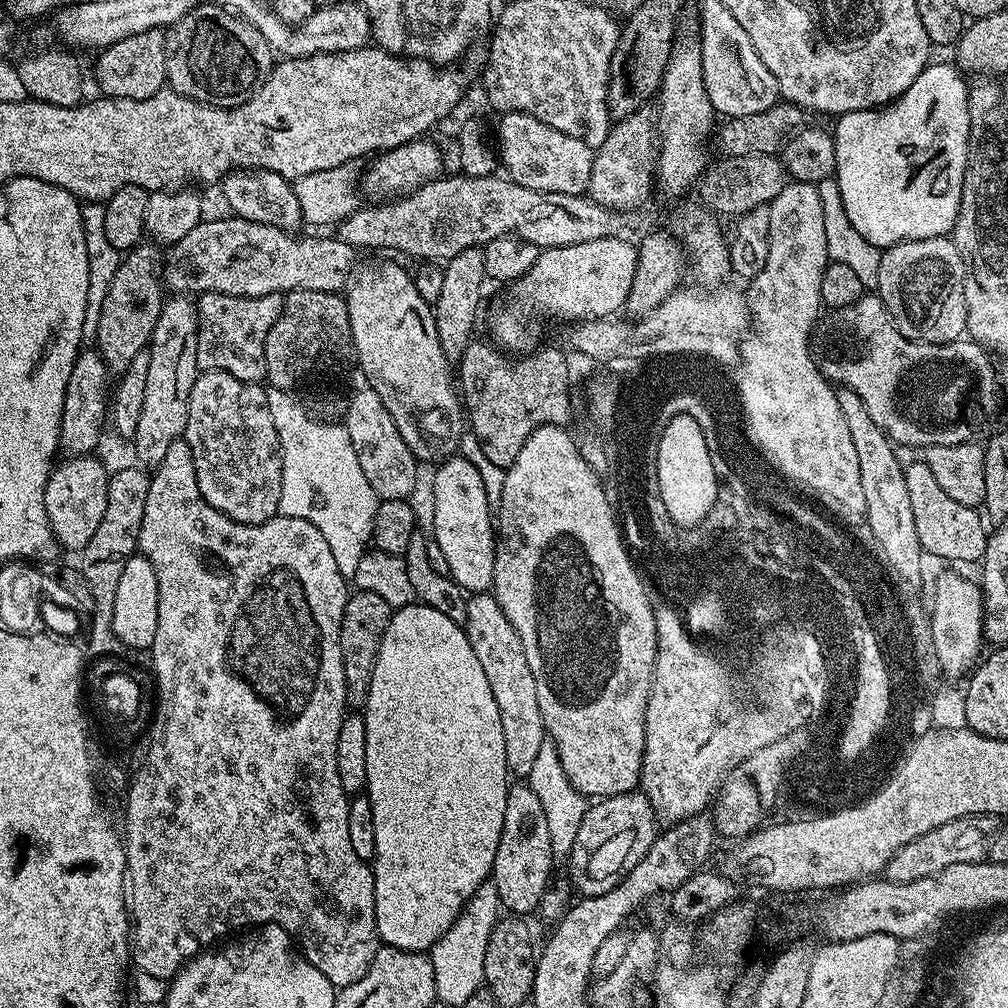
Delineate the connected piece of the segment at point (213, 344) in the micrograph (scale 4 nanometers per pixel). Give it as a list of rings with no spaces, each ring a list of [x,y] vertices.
[[[221,292],[199,293],[195,301],[198,350],[196,367],[205,372],[225,372],[251,384],[267,377],[264,347],[266,336],[278,322],[285,297],[279,292],[265,296],[227,296]]]

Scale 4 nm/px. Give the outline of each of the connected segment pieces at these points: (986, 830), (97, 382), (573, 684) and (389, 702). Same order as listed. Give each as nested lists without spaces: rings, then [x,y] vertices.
[[[963,816],[946,822],[898,849],[888,863],[887,879],[893,880],[895,884],[909,884],[918,878],[938,874],[946,870],[946,866],[979,864],[989,855],[990,841],[995,836],[997,827],[998,820],[994,816]]]
[[[81,351],[72,367],[70,382],[66,382],[66,394],[62,402],[59,451],[63,453],[65,457],[87,456],[97,451],[95,449],[96,443],[99,442],[100,434],[104,430],[104,424],[106,428],[106,421],[110,416],[110,384],[108,388],[108,380],[110,381],[110,373],[107,366],[104,365],[104,360],[100,357],[99,351]]]
[[[543,424],[541,428],[536,428],[534,434],[526,438],[516,461],[504,472],[504,482],[498,489],[500,528],[498,524],[494,582],[490,591],[495,596],[498,606],[502,606],[502,614],[510,618],[510,626],[514,626],[514,630],[518,630],[522,638],[522,646],[526,650],[526,663],[529,664],[530,670],[534,670],[534,686],[538,686],[538,710],[542,710],[544,730],[551,743],[556,745],[562,770],[570,786],[574,786],[574,790],[578,790],[586,798],[603,798],[633,791],[640,782],[646,734],[646,706],[656,665],[656,608],[648,597],[649,585],[626,547],[613,501],[609,499],[605,485],[600,485],[600,480],[596,477],[597,469],[588,463],[585,453],[576,449],[575,442],[564,431],[565,429],[558,424]]]
[[[413,602],[393,611],[384,631],[378,650],[374,674],[368,691],[368,702],[363,705],[362,715],[366,722],[366,795],[374,810],[374,846],[376,859],[371,861],[376,895],[376,929],[381,945],[401,948],[407,952],[427,953],[440,941],[442,934],[464,909],[464,903],[492,875],[494,854],[498,850],[498,838],[502,834],[502,822],[506,818],[506,794],[510,783],[510,773],[506,766],[506,742],[502,738],[502,718],[498,718],[498,702],[490,694],[490,682],[478,662],[478,654],[470,650],[468,635],[457,621],[446,618],[442,610],[434,610],[428,604]]]

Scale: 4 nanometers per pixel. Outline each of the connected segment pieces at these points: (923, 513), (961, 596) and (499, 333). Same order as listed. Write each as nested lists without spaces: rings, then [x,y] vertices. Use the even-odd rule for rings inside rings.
[[[916,458],[912,465],[907,465],[904,477],[906,491],[910,494],[910,510],[914,510],[914,530],[918,532],[921,549],[940,560],[961,560],[972,565],[983,560],[989,533],[984,532],[985,521],[981,513],[970,506],[962,506],[962,502],[954,502],[954,498],[942,490],[923,459]]]
[[[956,572],[938,573],[936,585],[932,588],[930,621],[935,663],[940,663],[946,675],[963,677],[977,663],[981,655],[980,644],[984,640],[984,597],[979,583],[975,579],[967,580]]]
[[[613,234],[574,246],[543,249],[534,266],[515,281],[516,297],[493,310],[492,321],[488,324],[491,339],[509,353],[528,354],[537,347],[536,339],[540,336],[535,316],[557,316],[567,322],[579,322],[619,313],[634,282],[636,248],[618,237]]]

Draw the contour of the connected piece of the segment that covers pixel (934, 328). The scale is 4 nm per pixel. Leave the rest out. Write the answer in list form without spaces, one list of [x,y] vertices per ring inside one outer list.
[[[948,236],[903,240],[883,249],[875,291],[900,333],[927,344],[949,344],[967,333],[964,263]]]

